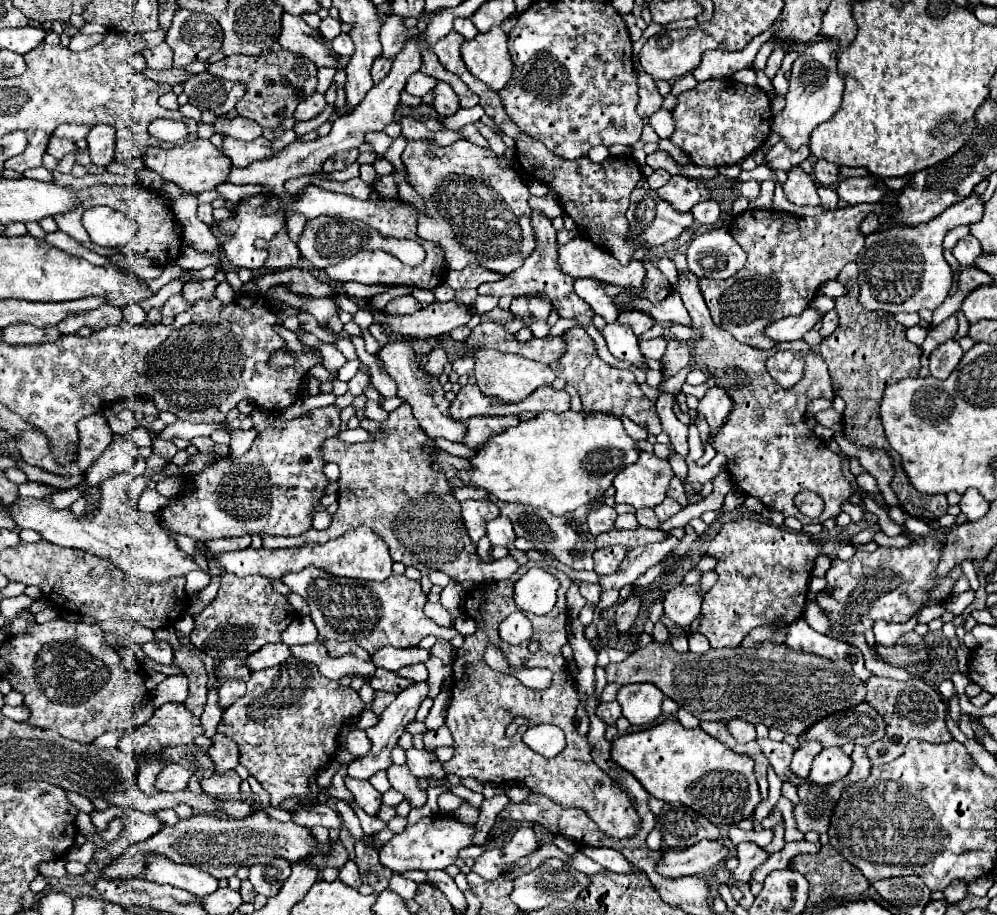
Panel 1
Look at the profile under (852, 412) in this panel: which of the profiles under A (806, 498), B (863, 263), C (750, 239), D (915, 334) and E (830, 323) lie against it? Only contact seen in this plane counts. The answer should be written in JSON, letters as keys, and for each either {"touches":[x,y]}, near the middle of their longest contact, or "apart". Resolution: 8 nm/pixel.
{"A":"apart","B":{"touches":[858,295]},"C":{"touches":[843,268]},"D":{"touches":[910,341]},"E":{"touches":[838,323]}}

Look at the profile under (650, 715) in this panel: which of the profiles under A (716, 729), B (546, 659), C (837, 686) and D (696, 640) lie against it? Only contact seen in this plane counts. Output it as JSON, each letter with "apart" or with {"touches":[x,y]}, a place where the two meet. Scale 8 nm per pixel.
{"A":"apart","B":"apart","C":{"touches":[649,683]},"D":"apart"}

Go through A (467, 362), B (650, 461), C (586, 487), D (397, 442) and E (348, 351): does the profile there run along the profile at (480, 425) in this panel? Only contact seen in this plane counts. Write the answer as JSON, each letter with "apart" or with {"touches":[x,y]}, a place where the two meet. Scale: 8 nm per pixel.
{"A":"apart","B":"apart","C":{"touches":[496,435]},"D":"apart","E":"apart"}

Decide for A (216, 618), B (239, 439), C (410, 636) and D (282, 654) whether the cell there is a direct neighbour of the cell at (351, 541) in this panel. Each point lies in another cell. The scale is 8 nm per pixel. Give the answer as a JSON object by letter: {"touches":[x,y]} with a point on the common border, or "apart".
{"A":{"touches":[248,575]},"B":"apart","C":{"touches":[334,575]},"D":"apart"}

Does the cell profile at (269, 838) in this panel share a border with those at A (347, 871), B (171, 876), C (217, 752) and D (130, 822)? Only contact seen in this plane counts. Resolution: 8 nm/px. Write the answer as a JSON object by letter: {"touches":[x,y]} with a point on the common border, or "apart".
{"A":"apart","B":{"touches":[177,863]},"C":"apart","D":{"touches":[139,841]}}

